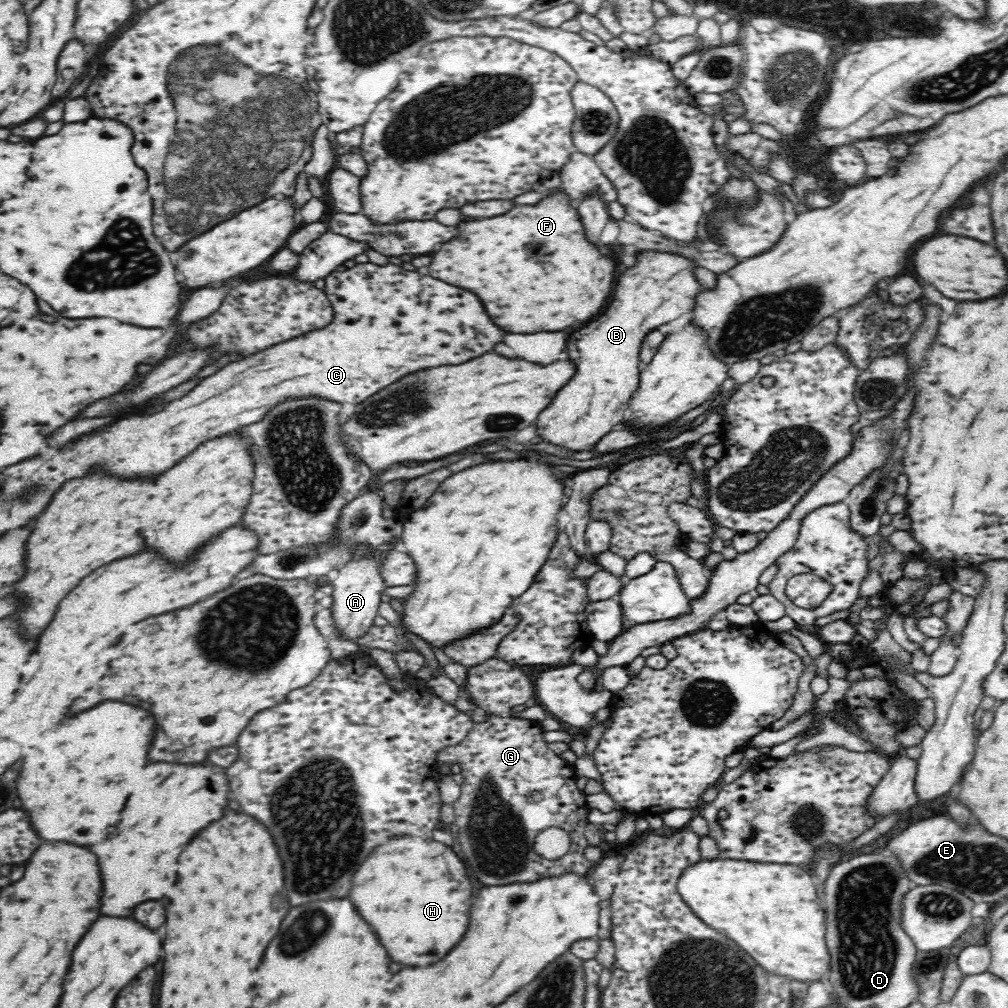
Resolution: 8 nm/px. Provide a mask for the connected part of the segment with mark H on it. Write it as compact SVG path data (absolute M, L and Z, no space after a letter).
M392 836L382 846L374 848L374 852L370 852L370 856L356 870L350 896L360 914L378 932L382 944L388 948L388 954L402 964L420 966L436 962L462 940L468 928L472 900L476 902L472 880L458 854L448 844L434 839L423 840L418 836Z

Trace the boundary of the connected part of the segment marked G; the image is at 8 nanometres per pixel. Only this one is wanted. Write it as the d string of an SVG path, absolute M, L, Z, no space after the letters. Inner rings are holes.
M491 656L466 669L463 692L480 710L485 710L486 718L482 722L474 723L470 734L462 742L437 750L435 763L437 767L458 764L461 768L464 777L461 793L451 806L456 815L454 824L458 828L457 839L462 846L462 854L476 878L484 884L498 886L510 882L530 882L542 875L558 875L564 872L591 873L595 864L584 857L584 849L588 846L584 832L590 824L587 818L590 808L586 793L576 785L574 765L548 747L549 742L544 739L545 730L540 722L514 714L535 695L530 674L520 670L519 665ZM548 828L560 828L570 836L568 852L558 860L547 860L534 850L536 836Z

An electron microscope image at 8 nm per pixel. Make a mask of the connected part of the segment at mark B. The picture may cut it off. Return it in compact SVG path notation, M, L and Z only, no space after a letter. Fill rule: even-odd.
M640 249L632 266L618 270L616 288L604 314L570 334L568 360L575 371L536 420L543 440L573 451L591 451L598 439L620 428L622 416L640 385L641 344L662 324L694 312L696 296L704 291L696 277L699 267L696 259L678 251Z

